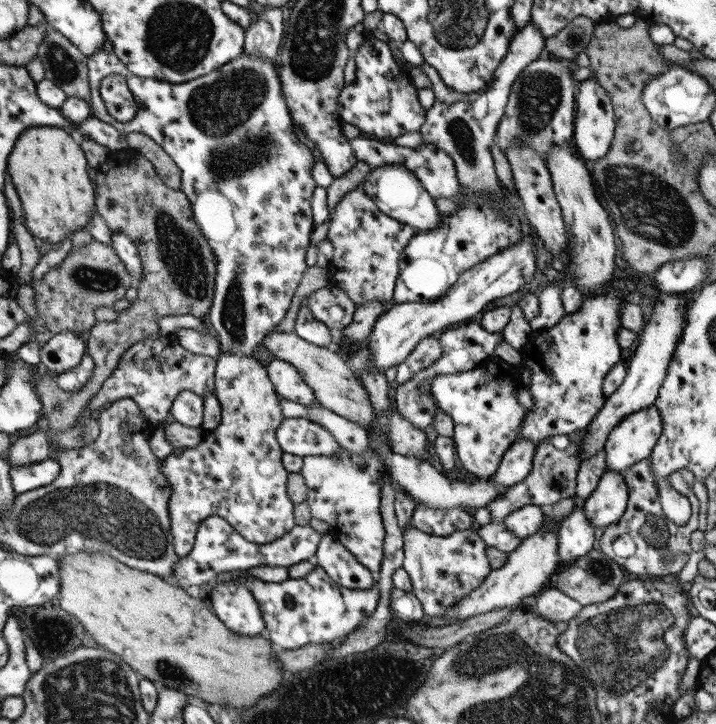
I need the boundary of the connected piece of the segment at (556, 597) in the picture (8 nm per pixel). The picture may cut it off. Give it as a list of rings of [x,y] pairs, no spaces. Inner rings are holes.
[[[549,588],[540,596],[531,609],[536,615],[548,621],[561,621],[566,624],[582,611],[582,605],[573,598],[566,596],[558,588]]]

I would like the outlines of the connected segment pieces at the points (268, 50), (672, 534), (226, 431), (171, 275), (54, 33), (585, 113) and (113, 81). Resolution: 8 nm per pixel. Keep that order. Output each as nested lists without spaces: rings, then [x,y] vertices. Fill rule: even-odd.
[[[268,6],[253,15],[253,23],[246,28],[243,49],[246,54],[277,60],[286,23],[283,15],[288,10],[280,6]]]
[[[649,458],[637,462],[621,474],[628,485],[628,502],[624,514],[609,527],[606,527],[600,538],[600,550],[606,553],[614,562],[617,562],[630,577],[669,579],[672,575],[678,575],[684,568],[692,549],[690,547],[690,534],[698,529],[698,499],[692,491],[692,482],[695,476],[687,469],[675,470],[669,476],[670,484],[691,503],[691,517],[684,526],[677,526],[672,520],[666,518],[658,496],[658,489],[651,471]],[[622,534],[628,534],[636,550],[630,557],[620,557],[614,553],[612,543]]]
[[[222,352],[215,366],[215,389],[213,394],[222,408],[220,424],[214,430],[202,429],[202,439],[194,448],[181,449],[168,455],[160,465],[160,472],[171,486],[168,501],[171,533],[176,554],[190,554],[195,543],[196,532],[206,518],[218,515],[227,520],[236,532],[256,544],[268,544],[278,540],[295,525],[295,504],[287,493],[288,472],[282,464],[283,450],[277,441],[277,430],[282,421],[280,396],[275,391],[267,367],[253,356],[235,352]]]
[[[129,149],[124,152],[109,152],[106,162],[95,168],[98,190],[95,198],[97,212],[105,218],[110,232],[125,234],[137,246],[142,262],[142,279],[138,282],[137,299],[132,301],[129,309],[119,312],[114,322],[97,322],[85,335],[87,353],[95,362],[93,377],[79,392],[66,392],[55,381],[55,376],[44,367],[39,366],[35,374],[35,393],[44,406],[45,415],[49,418],[49,434],[64,434],[76,424],[77,417],[88,406],[89,401],[102,388],[104,381],[119,365],[119,358],[135,342],[153,336],[158,338],[162,332],[159,320],[163,316],[178,316],[191,314],[202,317],[207,314],[212,306],[213,296],[216,291],[215,275],[217,260],[212,247],[204,238],[198,223],[192,214],[188,196],[181,189],[166,186],[155,172],[154,166],[140,152]]]
[[[54,27],[42,39],[37,56],[42,61],[45,78],[55,82],[67,96],[83,98],[91,108],[87,56]]]
[[[595,79],[584,80],[576,93],[573,142],[588,164],[606,157],[610,151],[615,134],[615,122],[613,104],[606,90]]]
[[[114,74],[103,78],[99,84],[99,94],[112,118],[128,122],[137,113],[137,102],[123,76]]]

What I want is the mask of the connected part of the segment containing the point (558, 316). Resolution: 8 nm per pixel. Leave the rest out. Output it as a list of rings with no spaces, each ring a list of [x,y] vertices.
[[[548,286],[539,296],[539,311],[529,324],[532,331],[554,328],[566,315],[561,301],[563,287]]]

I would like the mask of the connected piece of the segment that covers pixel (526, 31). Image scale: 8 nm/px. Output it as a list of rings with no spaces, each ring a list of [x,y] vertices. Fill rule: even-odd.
[[[529,20],[520,32],[514,34],[508,54],[500,61],[492,80],[483,89],[469,93],[456,92],[449,87],[433,66],[426,63],[417,66],[431,80],[435,94],[434,104],[427,110],[426,120],[419,131],[424,143],[440,148],[454,160],[458,182],[465,188],[464,195],[470,198],[478,196],[484,202],[500,202],[498,208],[506,212],[504,217],[508,216],[508,201],[511,196],[497,178],[491,148],[496,140],[496,130],[503,117],[513,82],[519,78],[522,70],[538,59],[542,50],[545,50],[545,37]]]

